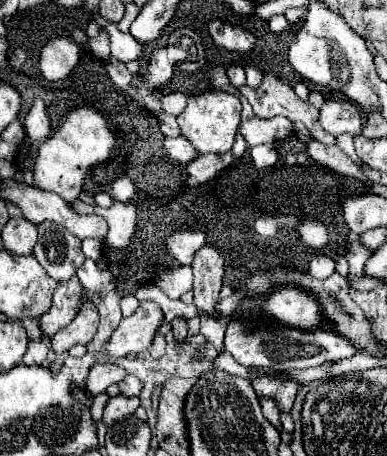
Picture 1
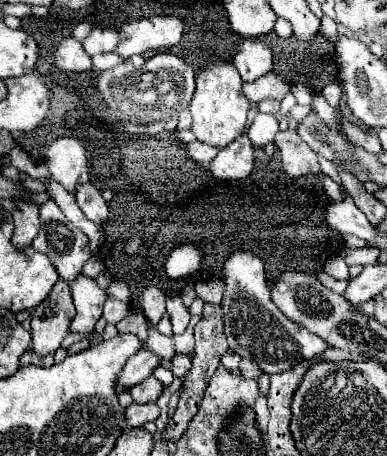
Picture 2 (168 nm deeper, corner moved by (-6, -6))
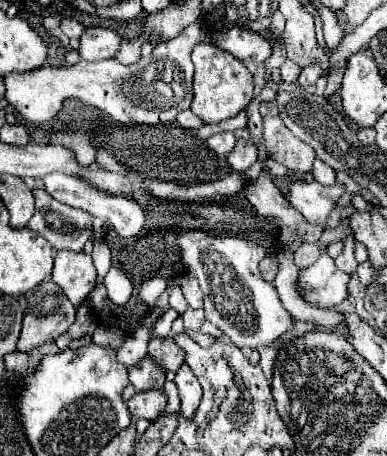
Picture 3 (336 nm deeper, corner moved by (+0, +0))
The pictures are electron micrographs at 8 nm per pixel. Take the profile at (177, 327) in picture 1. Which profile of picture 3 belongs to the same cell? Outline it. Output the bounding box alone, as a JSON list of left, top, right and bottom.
[176,364,202,420]

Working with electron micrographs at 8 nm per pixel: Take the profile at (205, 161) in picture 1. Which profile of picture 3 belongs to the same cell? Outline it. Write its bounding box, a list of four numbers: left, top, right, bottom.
[228,140,258,172]

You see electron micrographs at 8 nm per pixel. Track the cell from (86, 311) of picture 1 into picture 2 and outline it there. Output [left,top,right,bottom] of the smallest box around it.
[70,274,106,336]

